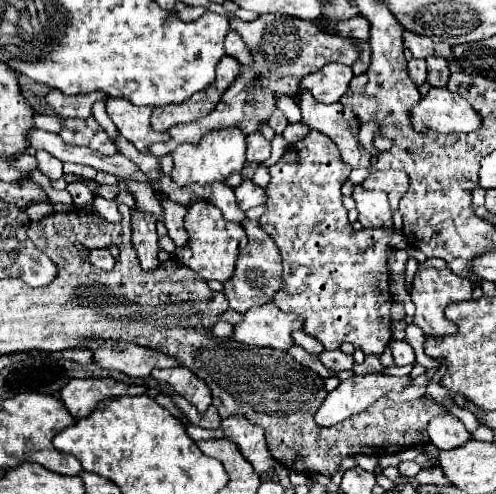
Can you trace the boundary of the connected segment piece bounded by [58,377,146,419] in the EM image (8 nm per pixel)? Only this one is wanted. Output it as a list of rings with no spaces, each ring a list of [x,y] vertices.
[[[70,379],[60,391],[60,399],[66,405],[68,413],[74,419],[86,417],[98,401],[106,397],[116,397],[116,395],[142,395],[146,393],[144,385],[134,385],[134,383],[122,383],[116,379]]]

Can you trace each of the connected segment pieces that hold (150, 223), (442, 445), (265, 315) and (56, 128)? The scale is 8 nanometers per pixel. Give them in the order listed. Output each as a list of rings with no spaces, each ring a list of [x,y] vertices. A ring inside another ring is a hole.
[[[134,207],[134,213],[132,213],[132,245],[134,245],[134,249],[136,249],[136,253],[138,253],[138,259],[140,259],[140,263],[142,263],[142,267],[144,269],[156,269],[160,263],[158,263],[158,259],[156,259],[156,255],[158,255],[158,233],[156,233],[156,217],[154,215],[148,215],[148,213],[144,213],[144,211],[138,211],[136,207]]]
[[[452,415],[434,417],[432,423],[428,423],[428,435],[438,449],[456,449],[470,439],[468,429]]]
[[[268,303],[246,311],[244,321],[234,327],[234,339],[246,345],[290,351],[294,345],[292,333],[298,329],[304,329],[304,319],[294,317],[292,313],[282,313],[274,303]]]
[[[36,115],[36,127],[52,131],[52,133],[60,133],[60,119],[52,115]]]

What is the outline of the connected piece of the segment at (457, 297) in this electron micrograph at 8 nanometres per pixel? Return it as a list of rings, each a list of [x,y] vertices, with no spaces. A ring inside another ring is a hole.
[[[448,267],[446,269],[424,269],[424,271],[418,271],[412,291],[410,291],[410,297],[412,297],[412,303],[416,305],[414,325],[418,325],[426,337],[446,337],[446,335],[454,335],[458,325],[444,317],[444,309],[450,303],[470,301],[472,299],[472,283],[466,277],[454,275]]]

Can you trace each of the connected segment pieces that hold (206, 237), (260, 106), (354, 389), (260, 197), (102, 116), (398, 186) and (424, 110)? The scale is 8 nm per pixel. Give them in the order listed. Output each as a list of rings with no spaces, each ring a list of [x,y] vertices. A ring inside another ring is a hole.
[[[196,201],[188,207],[188,213],[184,217],[184,229],[188,231],[188,245],[176,247],[176,261],[184,267],[190,267],[196,275],[200,275],[206,281],[228,281],[232,277],[236,257],[246,247],[246,231],[238,223],[228,223],[222,219],[220,211],[212,207],[210,203]]]
[[[260,15],[256,21],[240,21],[232,19],[230,27],[240,33],[240,37],[246,41],[246,45],[254,53],[254,67],[242,67],[242,73],[238,75],[236,83],[228,87],[228,91],[222,95],[218,107],[208,113],[204,119],[184,123],[184,125],[174,125],[170,129],[170,141],[168,143],[154,143],[150,147],[150,153],[156,157],[162,157],[164,153],[172,153],[180,143],[198,143],[200,137],[212,129],[222,129],[222,127],[240,127],[246,135],[254,133],[258,129],[260,121],[266,121],[272,111],[276,109],[274,105],[274,93],[280,95],[294,95],[300,87],[300,79],[308,75],[310,69],[318,69],[322,65],[322,51],[318,47],[326,45],[326,35],[320,31],[314,23],[288,17],[288,15]]]
[[[354,375],[346,381],[342,381],[320,405],[314,419],[320,427],[336,425],[350,415],[356,415],[364,409],[368,409],[374,401],[384,397],[392,390],[403,390],[412,383],[410,375],[404,377],[392,377],[392,375]]]
[[[242,181],[242,185],[238,185],[234,189],[234,195],[236,195],[236,201],[242,211],[248,211],[256,205],[264,205],[268,201],[266,189],[258,187],[254,181]]]
[[[98,101],[98,103],[94,105],[92,115],[94,115],[94,119],[96,119],[104,129],[106,129],[106,133],[110,135],[110,139],[114,141],[114,137],[118,135],[118,131],[116,131],[116,125],[112,123],[112,119],[110,119],[108,113],[106,113],[106,105],[104,105],[104,101]]]
[[[372,169],[368,179],[362,185],[366,189],[382,189],[390,199],[390,207],[396,209],[398,201],[410,187],[410,179],[408,179],[408,175],[404,175],[404,171],[394,171],[394,169],[376,171],[376,169]]]
[[[430,87],[410,109],[410,119],[418,133],[470,133],[480,127],[480,117],[466,99],[446,87]]]

